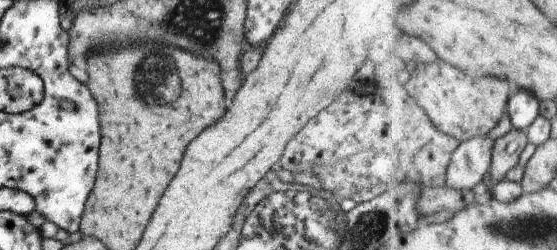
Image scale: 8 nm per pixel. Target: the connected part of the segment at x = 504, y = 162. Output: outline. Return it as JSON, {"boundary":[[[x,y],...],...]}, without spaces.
{"boundary":[[[512,129],[510,132],[501,136],[496,141],[495,151],[493,154],[492,170],[487,179],[489,186],[488,194],[494,196],[494,187],[500,184],[510,170],[514,170],[520,160],[524,150],[531,143],[528,131]]]}

